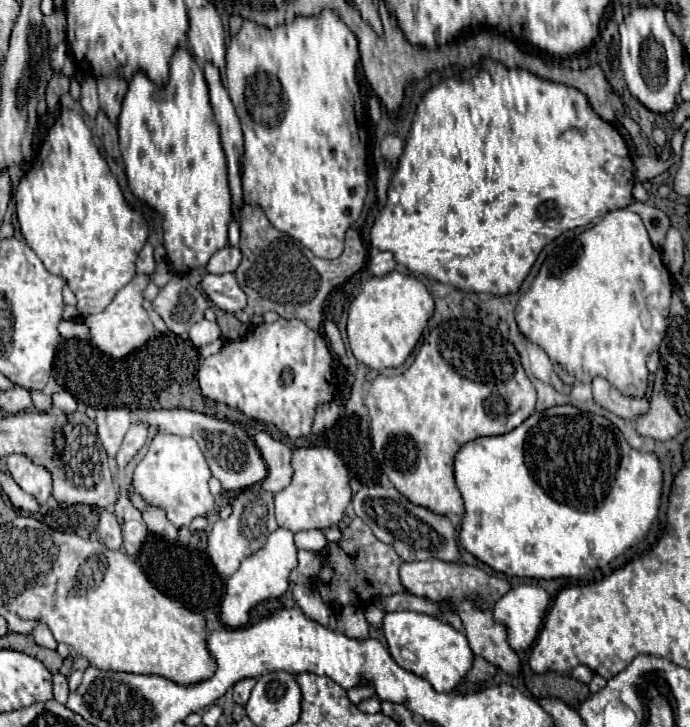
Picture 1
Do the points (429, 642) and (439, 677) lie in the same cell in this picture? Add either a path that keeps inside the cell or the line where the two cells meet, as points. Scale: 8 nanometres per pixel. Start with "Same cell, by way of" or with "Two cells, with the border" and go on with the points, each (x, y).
Same cell, by way of (431, 660)

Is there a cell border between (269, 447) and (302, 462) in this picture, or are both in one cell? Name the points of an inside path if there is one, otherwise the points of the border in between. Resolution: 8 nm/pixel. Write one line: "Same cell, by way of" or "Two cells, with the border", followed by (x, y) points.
Two cells, with the border (275, 493), (286, 488), (293, 479), (294, 470), (291, 466), (291, 460), (294, 450)

